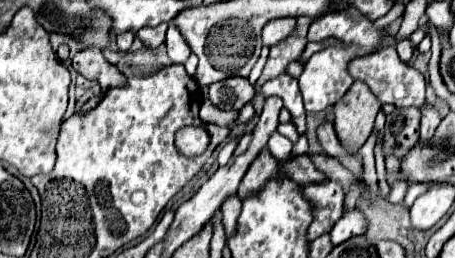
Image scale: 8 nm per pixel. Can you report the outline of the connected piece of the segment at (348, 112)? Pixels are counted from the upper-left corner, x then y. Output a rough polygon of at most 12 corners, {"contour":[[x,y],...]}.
{"contour":[[359,80],[333,106],[349,154],[371,136],[381,102]]}

